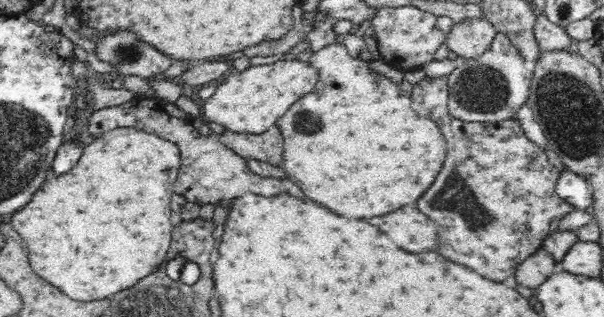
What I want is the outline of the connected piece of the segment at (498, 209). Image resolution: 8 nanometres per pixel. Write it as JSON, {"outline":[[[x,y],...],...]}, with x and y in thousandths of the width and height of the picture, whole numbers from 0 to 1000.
{"outline":[[[740,240],[727,246],[704,243],[682,278],[680,315],[684,315],[684,328],[687,328],[687,353],[697,360],[697,366],[704,366],[704,372],[710,372],[710,379],[717,379],[717,385],[730,404],[730,416],[733,416],[733,429],[740,442],[740,505],[737,505],[737,517],[733,517],[733,536],[727,543],[724,568],[717,574],[717,587],[690,631],[690,656],[727,707],[727,782],[743,782],[740,801],[733,801],[733,808],[750,814],[750,789],[757,789],[757,782],[770,782],[770,795],[786,795],[786,820],[790,820],[790,826],[757,826],[757,833],[770,833],[770,839],[783,845],[786,858],[796,858],[796,871],[829,890],[829,883],[836,883],[836,877],[853,871],[856,842],[897,776],[899,754],[925,713],[925,694],[955,656],[945,650],[921,609],[919,580],[925,562],[927,539],[921,524],[909,514],[902,467],[897,470],[871,432],[869,413],[863,404],[863,388],[856,372],[846,372],[846,379],[836,379],[833,385],[770,385],[747,366],[747,356],[742,350],[740,256]]]}

